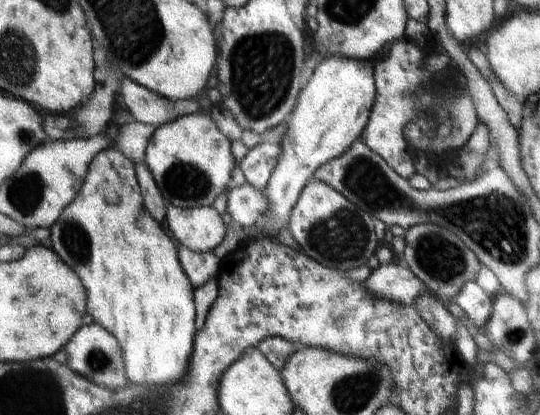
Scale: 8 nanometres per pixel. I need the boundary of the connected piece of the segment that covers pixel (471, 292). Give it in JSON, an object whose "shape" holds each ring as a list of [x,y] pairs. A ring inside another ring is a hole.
{"shape":[[[472,279],[464,283],[454,301],[472,323],[483,330],[493,310],[493,297]]]}

